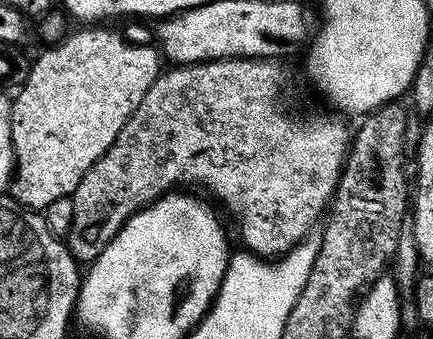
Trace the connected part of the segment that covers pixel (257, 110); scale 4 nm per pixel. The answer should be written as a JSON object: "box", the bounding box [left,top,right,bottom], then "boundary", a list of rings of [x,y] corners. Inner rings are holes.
{"box":[65,57,353,263],"boundary":[[[226,57],[220,61],[202,61],[196,65],[175,65],[171,70],[160,72],[159,78],[145,91],[145,99],[137,107],[137,111],[131,113],[131,118],[121,127],[117,139],[85,171],[85,179],[77,183],[77,191],[71,194],[69,206],[71,205],[71,226],[67,229],[65,244],[68,251],[75,256],[80,263],[90,263],[98,259],[101,251],[109,247],[109,243],[121,231],[121,227],[139,209],[151,205],[159,197],[172,192],[176,187],[195,187],[200,185],[208,189],[221,204],[227,208],[227,213],[239,224],[239,237],[243,240],[242,248],[246,252],[255,254],[260,259],[278,259],[289,252],[297,243],[301,243],[312,232],[315,220],[324,216],[325,210],[330,206],[335,189],[339,186],[339,179],[343,176],[344,168],[349,158],[349,146],[353,140],[352,130],[347,130],[347,125],[342,116],[322,117],[319,113],[311,113],[308,117],[302,117],[299,113],[291,113],[291,105],[287,102],[287,69],[282,60],[268,59],[265,57]]]}

